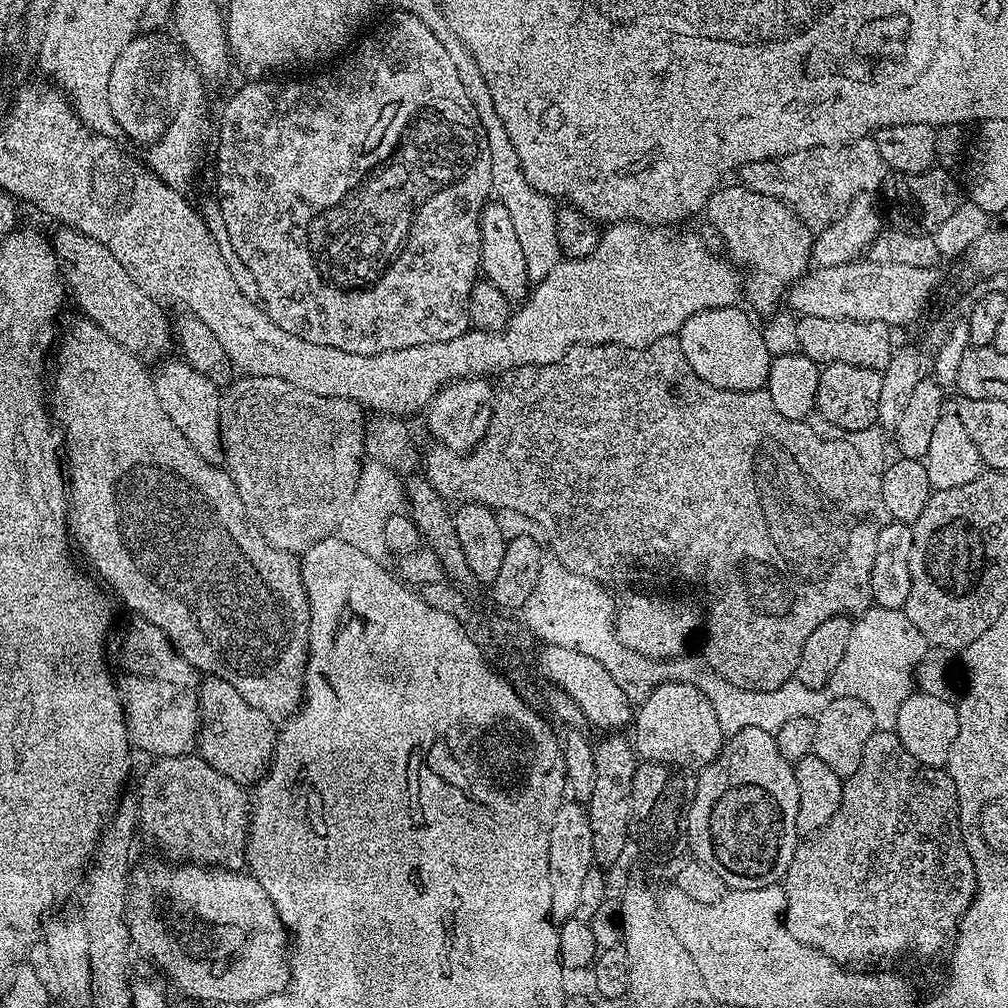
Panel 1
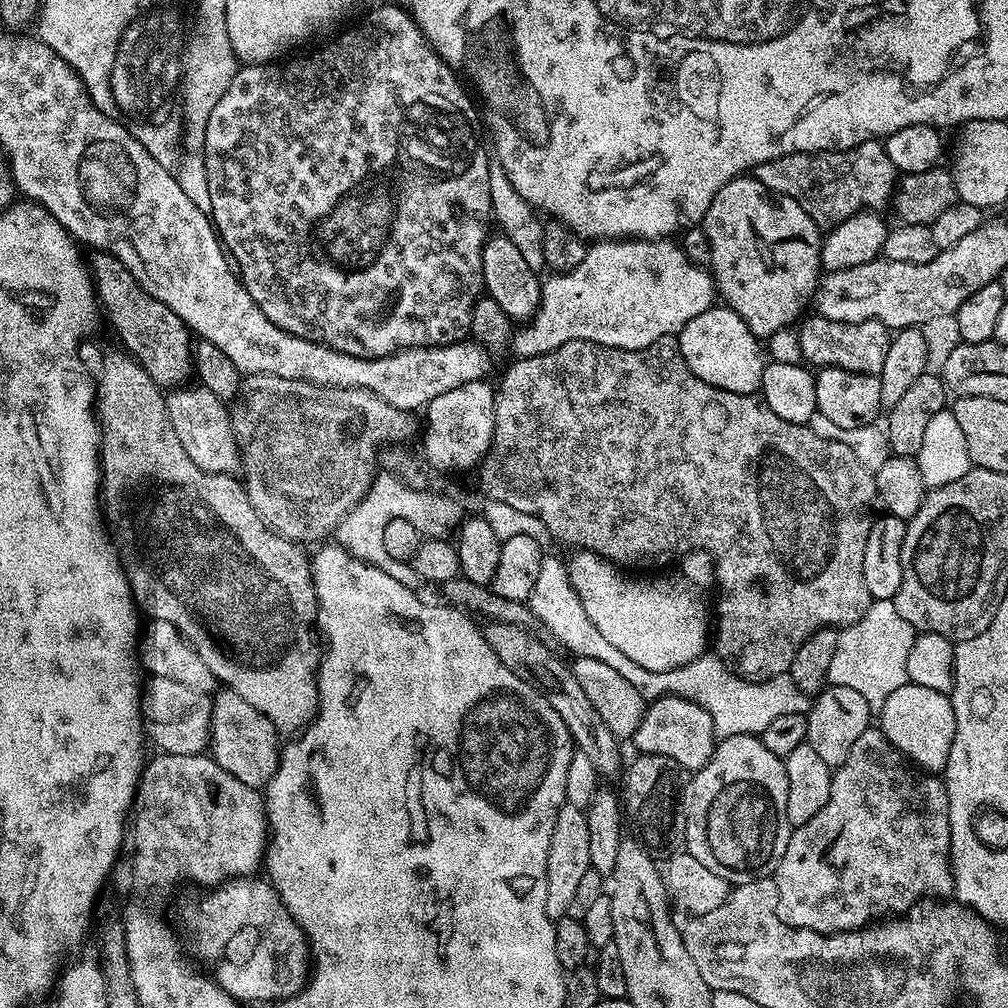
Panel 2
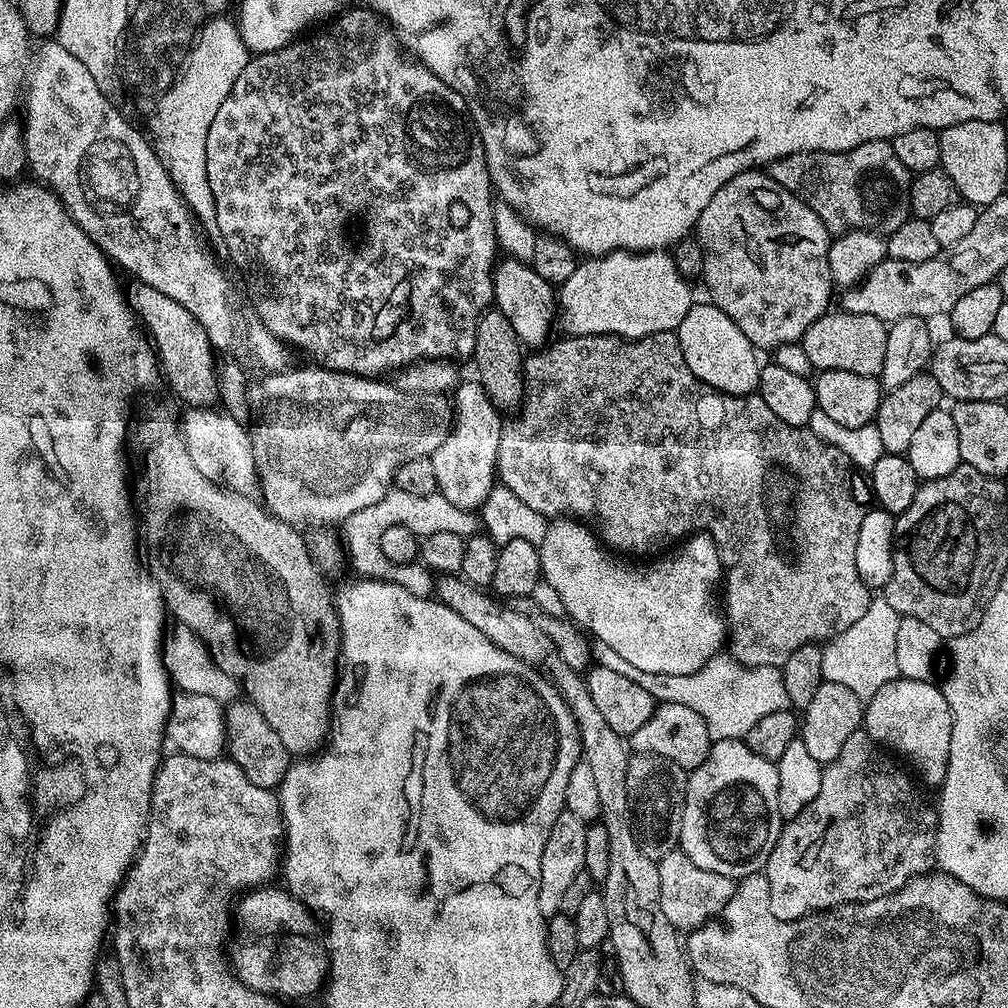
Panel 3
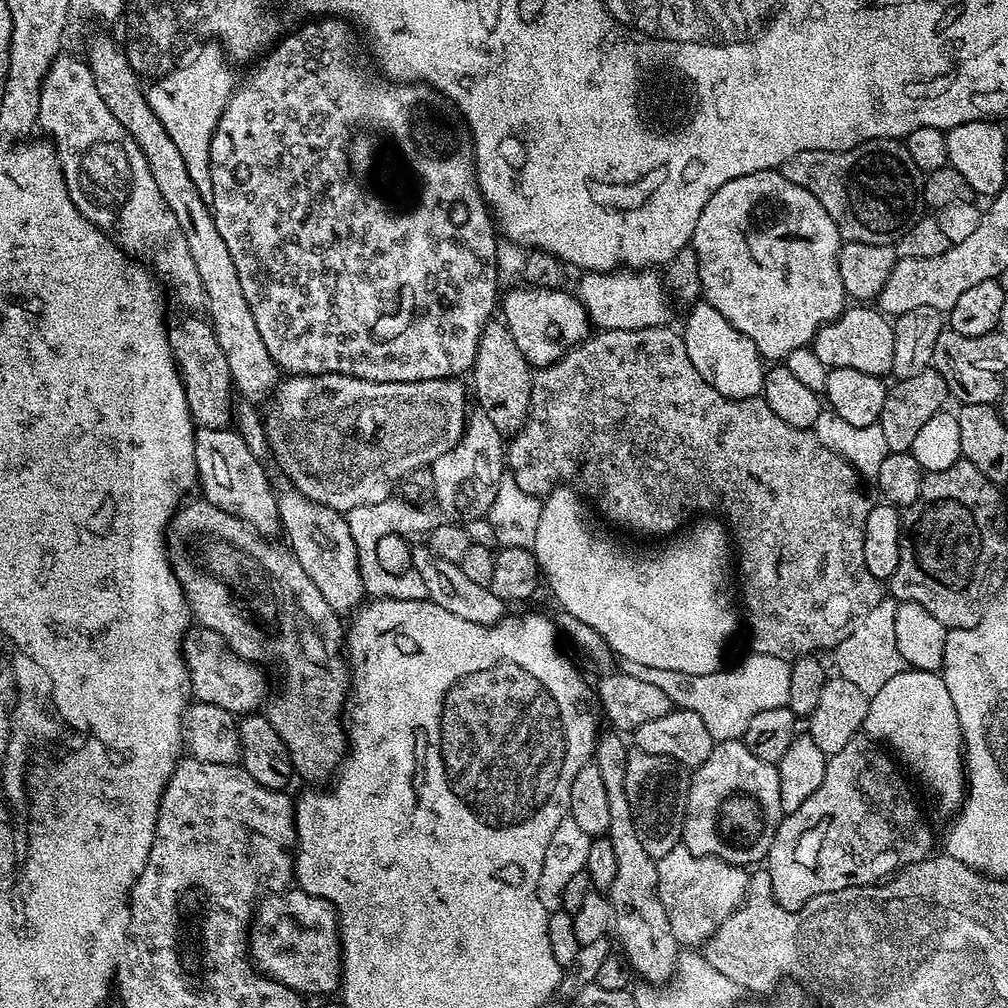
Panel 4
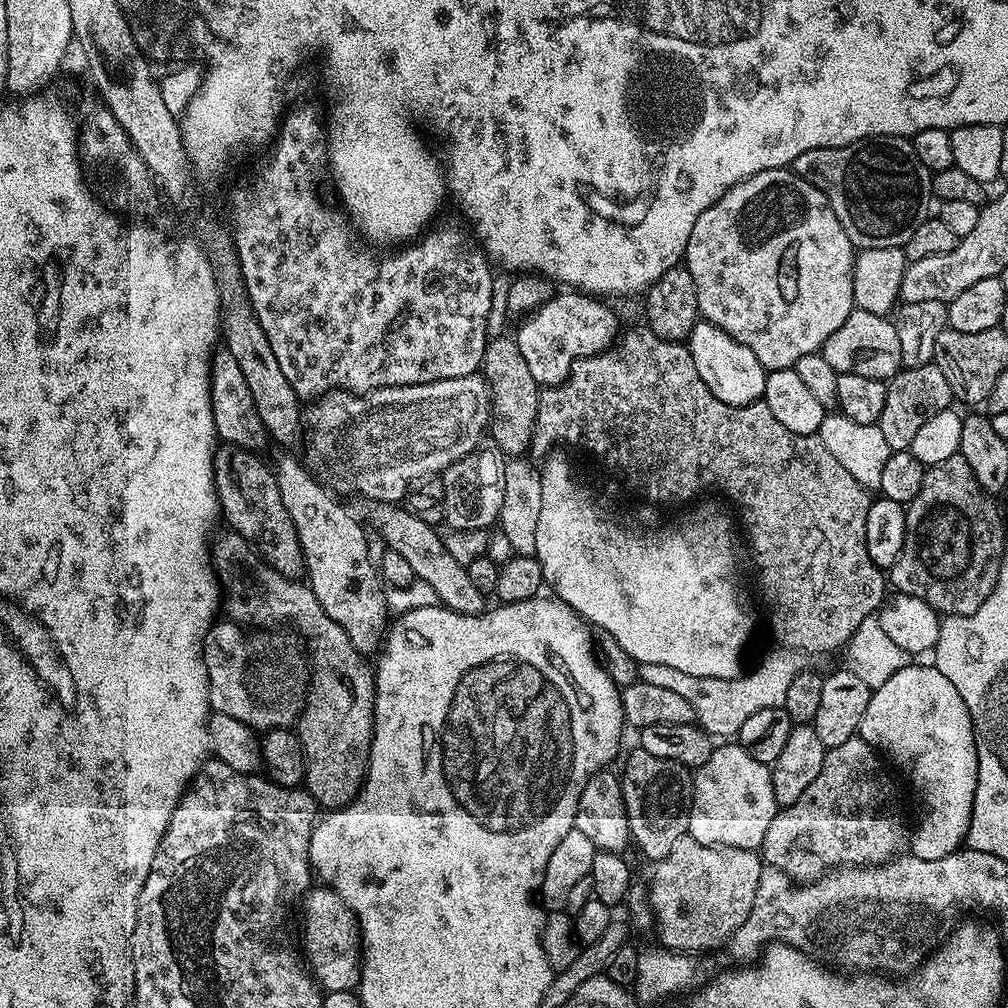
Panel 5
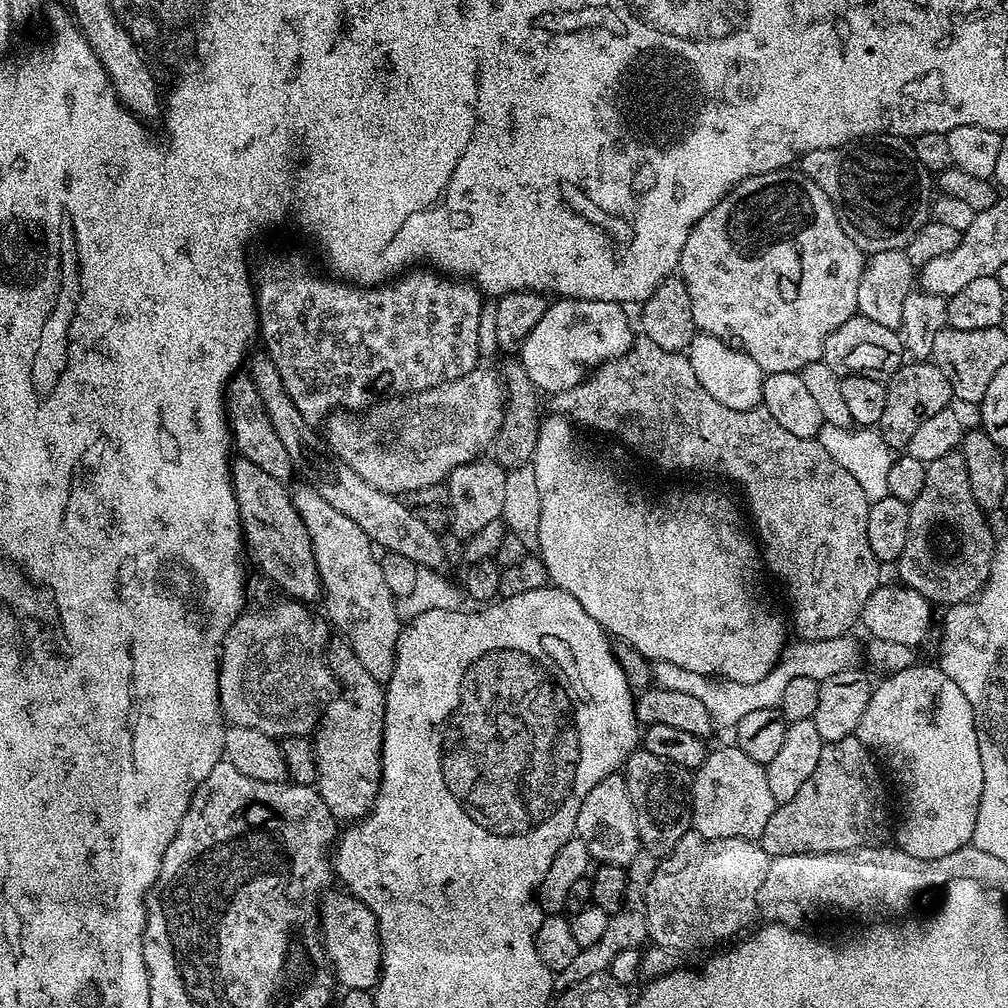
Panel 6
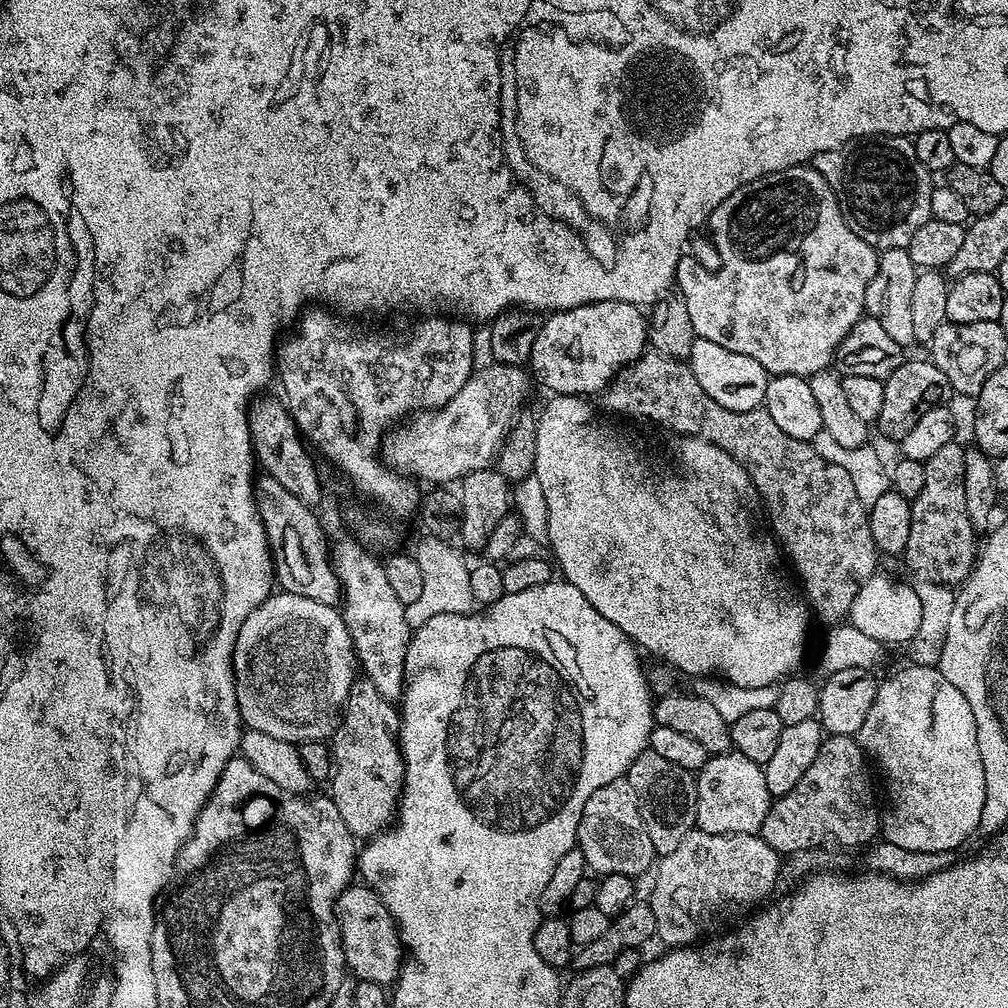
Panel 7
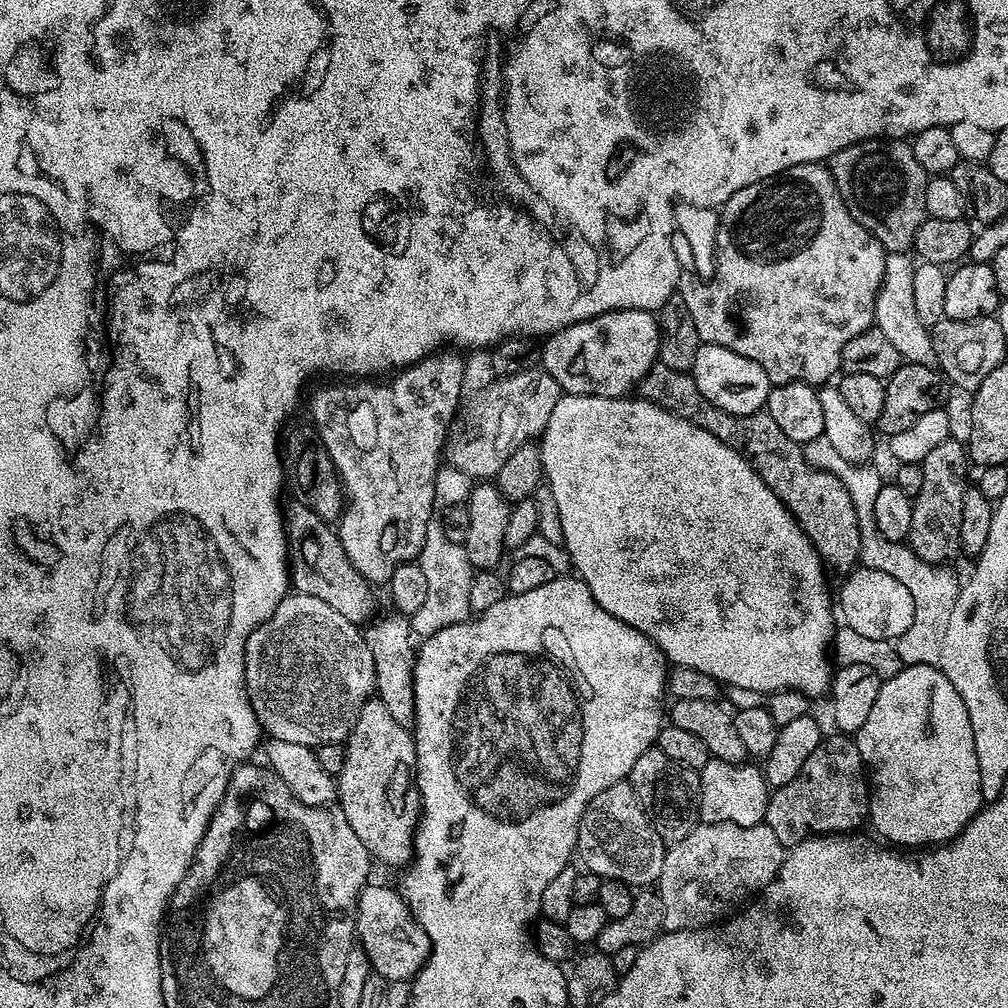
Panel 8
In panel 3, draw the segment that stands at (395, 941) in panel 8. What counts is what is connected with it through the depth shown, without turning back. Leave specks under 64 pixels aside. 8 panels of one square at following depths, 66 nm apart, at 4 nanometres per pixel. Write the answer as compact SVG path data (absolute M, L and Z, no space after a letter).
M257 886L245 891L234 908L234 931L230 936L230 968L235 979L250 990L263 992L265 996L308 996L326 980L326 956L322 944L312 935L316 932L313 913L294 896L289 896L283 887Z

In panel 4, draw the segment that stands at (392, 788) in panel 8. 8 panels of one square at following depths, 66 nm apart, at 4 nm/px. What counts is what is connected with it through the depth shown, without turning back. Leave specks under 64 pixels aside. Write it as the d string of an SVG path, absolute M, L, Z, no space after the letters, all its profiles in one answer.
M197 498L197 500L192 500L189 502L188 505L187 504L188 501L183 505L183 507L179 509L179 511L177 511L170 527L167 529L166 551L168 553L168 559L172 565L172 570L173 572L175 572L176 577L178 578L178 582L184 588L184 595L188 598L189 606L192 607L192 614L195 623L199 625L199 627L209 628L210 630L214 630L218 634L222 634L222 638L225 642L228 643L228 645L230 646L230 650L234 650L239 656L242 657L243 660L251 660L253 662L265 662L264 660L269 660L269 662L272 664L280 663L280 672L282 675L284 675L284 681L282 681L280 684L280 693L277 694L276 698L274 696L271 699L271 702L267 705L266 715L268 717L268 721L270 721L270 723L274 726L274 730L278 730L278 738L282 738L282 742L286 742L286 750L290 754L295 775L299 777L299 779L300 776L304 780L324 780L327 778L328 775L330 775L329 777L331 777L333 773L335 773L337 769L339 769L340 765L344 763L344 757L350 748L350 736L349 733L346 731L345 721L344 724L342 721L340 721L340 715L342 715L343 712L345 715L346 705L349 703L350 700L350 680L348 684L348 672L350 673L350 664L349 661L346 659L346 628L343 623L340 625L340 620L342 620L341 613L336 612L334 609L331 608L329 602L326 602L326 599L323 598L321 591L318 590L316 586L314 586L314 582L311 580L310 574L306 574L306 572L302 570L301 563L298 562L298 558L295 557L295 554L290 547L285 546L283 543L281 543L282 545L272 544L276 542L273 542L267 536L261 536L260 533L257 532L256 529L253 528L247 520L241 520L240 517L234 515L233 512L227 512L226 510L219 508L218 506L214 506L211 502L209 502L209 500Z

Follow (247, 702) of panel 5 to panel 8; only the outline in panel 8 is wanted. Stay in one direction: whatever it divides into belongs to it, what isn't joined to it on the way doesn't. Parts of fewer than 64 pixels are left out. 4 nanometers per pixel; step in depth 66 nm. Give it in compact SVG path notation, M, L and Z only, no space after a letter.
M293 591L285 596L282 602L278 602L274 614L266 618L266 622L262 622L250 634L244 647L244 685L248 691L248 701L252 703L254 714L260 720L260 727L271 739L298 742L302 746L315 750L323 744L338 744L347 741L352 727L356 725L356 719L364 711L365 704L373 699L376 691L376 670L371 651L367 648L365 633L357 625L352 624L350 618L338 614L338 610L333 610L327 602L322 602L322 598L310 598L310 594Z

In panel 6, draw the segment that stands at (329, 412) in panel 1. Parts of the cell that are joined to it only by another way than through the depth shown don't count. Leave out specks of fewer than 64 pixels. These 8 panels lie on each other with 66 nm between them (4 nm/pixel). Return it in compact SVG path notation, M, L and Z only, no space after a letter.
M478 366L470 370L470 374L437 388L381 399L373 403L363 415L356 410L337 410L323 421L322 432L326 443L341 462L354 470L354 474L383 492L415 494L426 486L444 484L448 475L458 466L481 459L487 453L484 451L493 447L502 426L506 388L501 377L497 373L495 376L488 368L491 367Z

